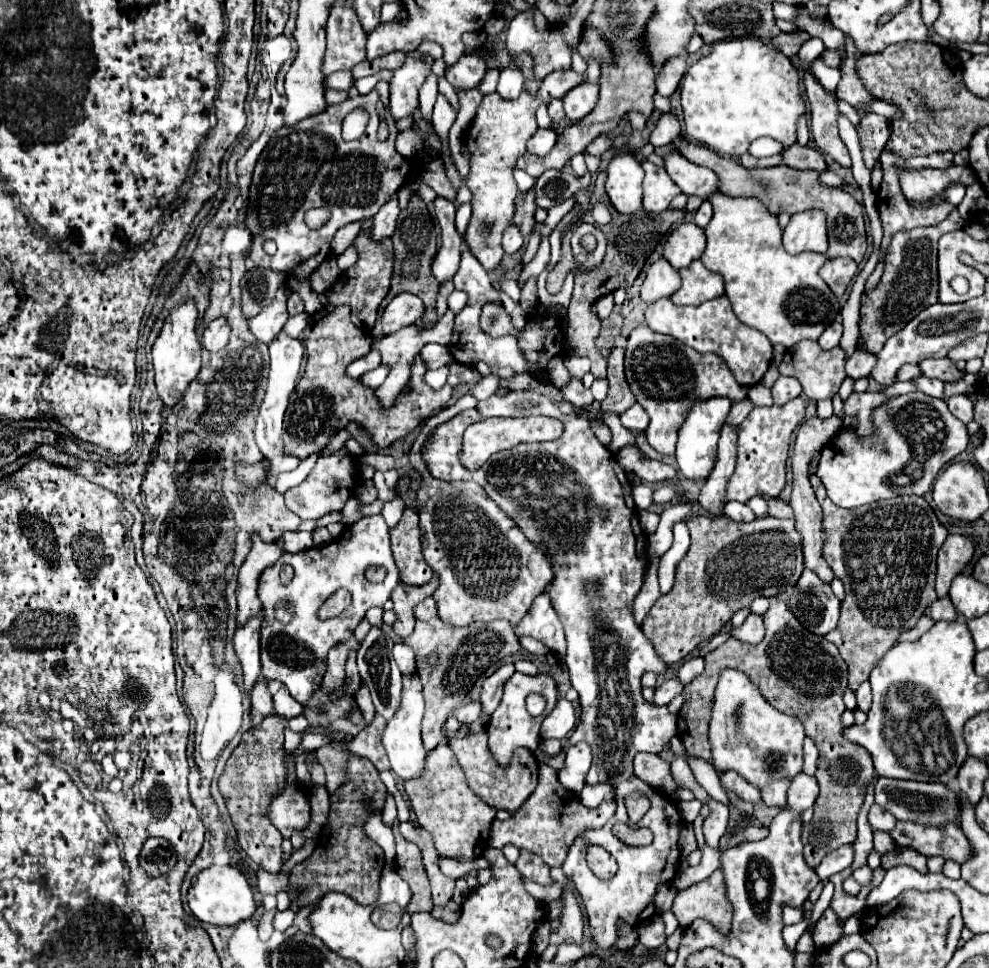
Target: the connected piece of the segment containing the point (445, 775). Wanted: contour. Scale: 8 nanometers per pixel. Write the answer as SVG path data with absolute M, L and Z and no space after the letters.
M442 742L438 748L428 752L424 776L420 780L408 780L404 786L416 812L418 824L434 836L440 854L454 858L460 856L462 860L474 860L482 854L480 850L488 842L496 810L472 794L448 742Z

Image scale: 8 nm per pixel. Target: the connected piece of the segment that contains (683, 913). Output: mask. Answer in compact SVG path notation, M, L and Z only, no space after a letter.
M716 870L702 882L678 892L672 912L682 928L690 926L690 922L698 918L706 918L706 922L714 922L722 934L730 934L730 918L734 916L734 910L730 910L730 902L726 902L726 884L722 872Z

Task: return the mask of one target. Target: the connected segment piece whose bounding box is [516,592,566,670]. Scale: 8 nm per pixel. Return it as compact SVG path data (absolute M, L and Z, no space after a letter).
M544 592L540 594L528 614L522 618L522 622L516 628L518 636L532 636L546 644L554 654L558 654L558 664L560 668L566 670L564 664L564 654L566 654L566 640L564 640L564 630L558 614L552 608L550 596Z

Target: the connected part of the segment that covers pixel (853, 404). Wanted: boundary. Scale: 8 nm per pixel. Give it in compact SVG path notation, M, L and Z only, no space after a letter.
M852 392L850 398L844 402L844 412L846 414L858 414L858 436L866 438L874 434L874 422L872 422L872 412L888 402L888 396L882 392Z

